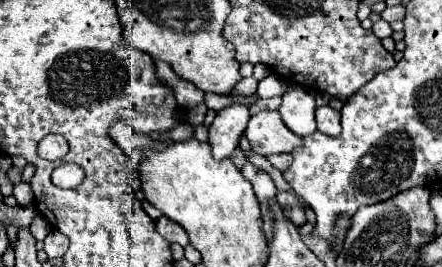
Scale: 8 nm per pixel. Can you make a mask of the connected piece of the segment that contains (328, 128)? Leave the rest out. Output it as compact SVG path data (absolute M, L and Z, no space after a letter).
M327 107L317 109L317 129L325 135L339 135L341 133L341 113Z

